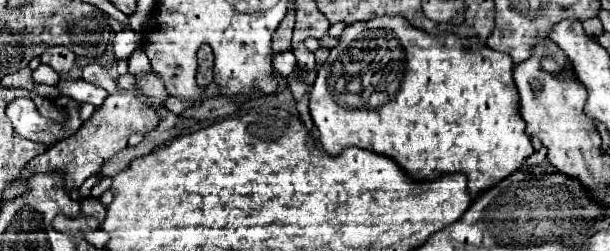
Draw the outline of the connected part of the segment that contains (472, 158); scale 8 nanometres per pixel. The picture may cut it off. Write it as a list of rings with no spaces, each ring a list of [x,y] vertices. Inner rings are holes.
[[[374,16],[370,20],[364,20],[364,22],[348,24],[344,28],[342,36],[340,36],[340,44],[330,48],[330,56],[320,66],[318,76],[314,80],[314,86],[310,90],[310,116],[312,116],[312,122],[318,130],[318,142],[322,144],[322,148],[332,156],[340,154],[346,146],[358,146],[358,148],[366,148],[366,150],[372,150],[372,152],[378,152],[378,154],[386,154],[386,156],[394,158],[410,176],[420,178],[420,180],[436,178],[440,174],[450,174],[450,172],[464,172],[468,176],[468,190],[472,192],[474,198],[482,190],[492,188],[502,178],[516,172],[522,166],[522,162],[534,152],[534,148],[532,148],[530,136],[524,130],[526,124],[522,124],[522,120],[518,116],[518,94],[514,92],[514,80],[512,80],[514,64],[512,64],[512,58],[504,52],[492,50],[490,46],[486,46],[476,36],[472,36],[468,42],[470,42],[470,48],[466,48],[462,44],[462,38],[458,34],[452,34],[452,32],[428,34],[428,32],[412,26],[402,16]]]

